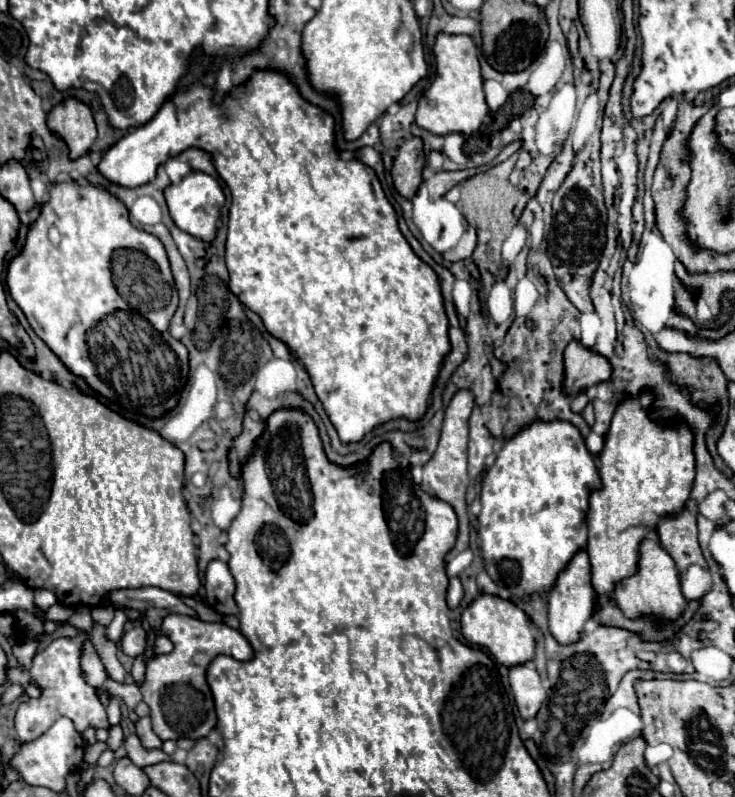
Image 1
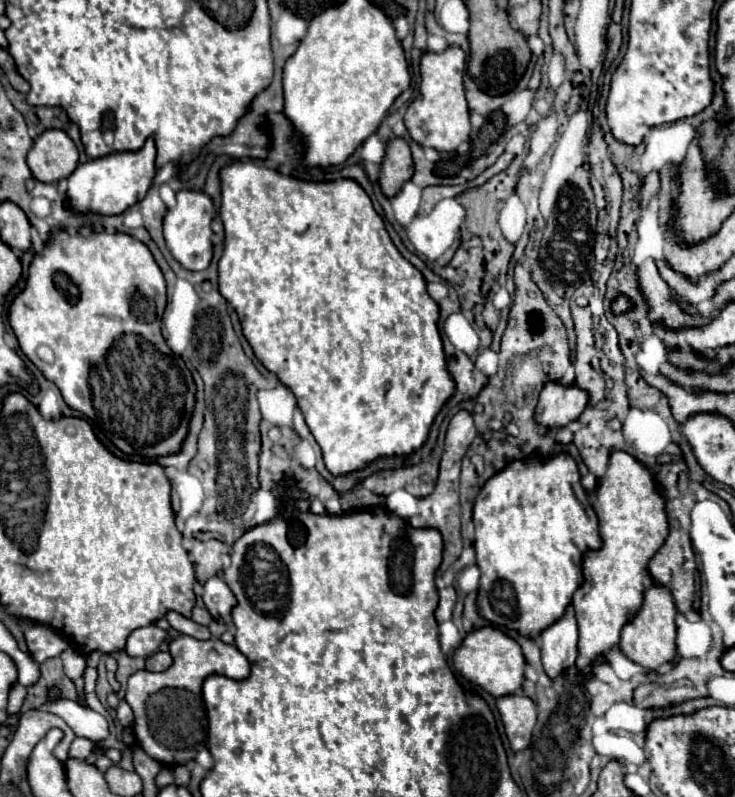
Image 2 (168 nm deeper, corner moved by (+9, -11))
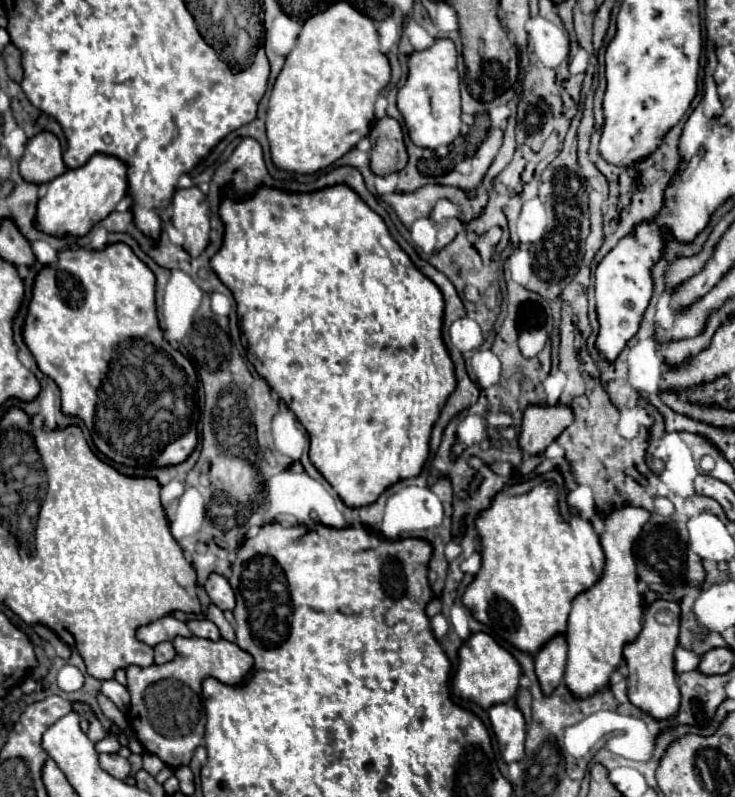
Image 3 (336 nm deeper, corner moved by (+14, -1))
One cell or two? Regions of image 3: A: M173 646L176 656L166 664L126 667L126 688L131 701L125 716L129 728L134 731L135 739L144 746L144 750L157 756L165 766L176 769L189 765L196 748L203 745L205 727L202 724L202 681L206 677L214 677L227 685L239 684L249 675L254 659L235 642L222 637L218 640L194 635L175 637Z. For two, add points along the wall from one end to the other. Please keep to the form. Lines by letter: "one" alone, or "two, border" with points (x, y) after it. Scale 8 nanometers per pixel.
A: one

